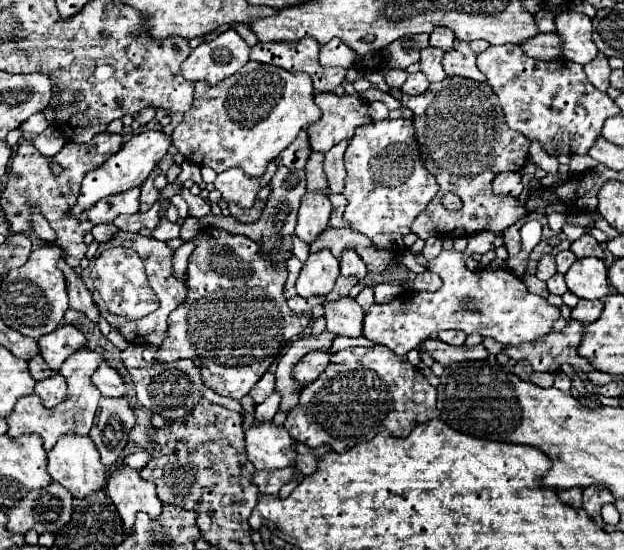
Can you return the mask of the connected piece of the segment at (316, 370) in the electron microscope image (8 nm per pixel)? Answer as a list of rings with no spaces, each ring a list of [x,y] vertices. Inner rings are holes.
[[[312,351],[306,357],[302,357],[302,361],[298,361],[292,369],[292,377],[300,387],[310,385],[310,381],[314,381],[330,363],[330,353],[326,351]]]

